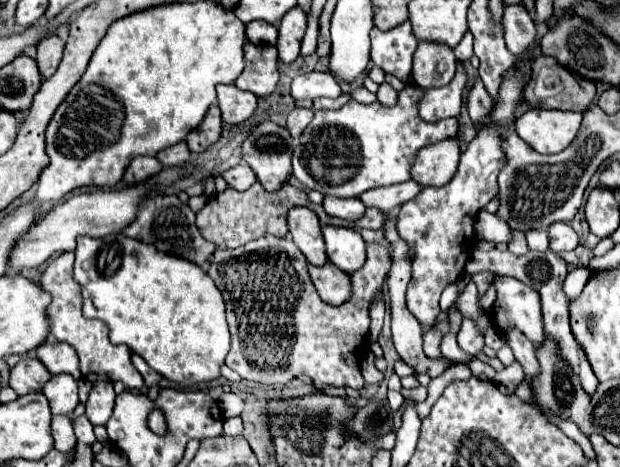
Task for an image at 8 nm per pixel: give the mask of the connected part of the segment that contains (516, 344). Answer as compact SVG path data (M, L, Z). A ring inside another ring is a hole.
M510 331L510 335L506 335L506 343L512 347L516 361L524 369L524 375L534 379L540 373L540 365L538 365L536 353L534 353L534 345L520 331Z

